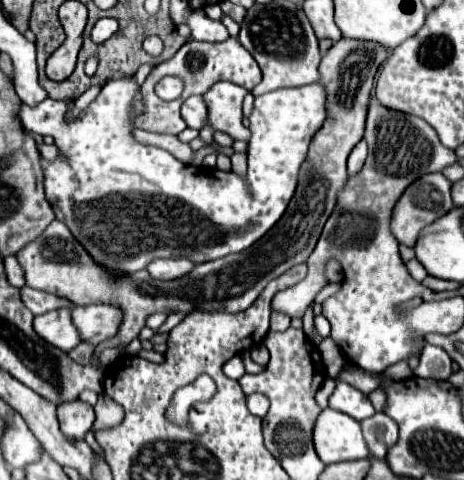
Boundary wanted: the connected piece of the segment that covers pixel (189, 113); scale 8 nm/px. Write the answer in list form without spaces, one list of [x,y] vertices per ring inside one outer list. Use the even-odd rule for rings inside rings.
[[[195,95],[195,97],[185,99],[183,101],[183,107],[181,107],[181,117],[185,119],[187,127],[201,129],[203,127],[203,121],[207,121],[207,107],[203,103],[203,97]]]

